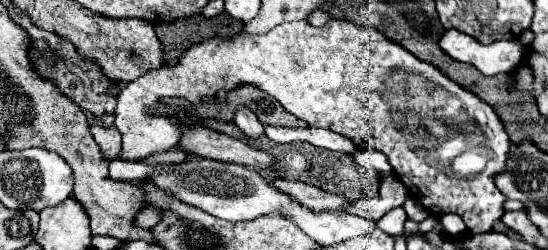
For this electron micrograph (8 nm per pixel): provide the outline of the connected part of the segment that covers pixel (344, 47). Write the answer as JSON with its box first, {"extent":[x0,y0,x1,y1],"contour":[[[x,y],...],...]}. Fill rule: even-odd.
{"extent":[115,20,511,234],"contour":[[[305,20],[283,22],[271,28],[267,34],[251,34],[241,30],[231,38],[209,38],[187,48],[175,66],[149,70],[141,78],[129,82],[119,94],[115,114],[115,128],[121,132],[123,138],[123,160],[137,162],[145,156],[177,146],[181,138],[181,126],[169,116],[153,112],[161,98],[181,96],[187,98],[191,104],[199,104],[215,98],[219,90],[231,92],[245,84],[261,88],[263,92],[273,96],[289,114],[305,120],[313,128],[327,128],[341,136],[347,136],[359,150],[375,148],[383,152],[393,166],[393,172],[409,188],[411,196],[421,202],[433,216],[441,218],[449,212],[459,214],[471,234],[481,234],[493,230],[493,224],[505,214],[503,204],[507,198],[495,186],[495,176],[499,176],[507,168],[505,160],[509,158],[511,142],[505,134],[503,122],[497,118],[493,108],[489,108],[473,92],[461,88],[453,80],[447,80],[435,66],[411,56],[411,52],[407,52],[399,44],[387,40],[381,32],[357,26],[347,20],[333,20],[327,28],[315,28]],[[429,120],[433,132],[427,132],[425,122]],[[463,152],[469,154],[469,164],[453,164],[455,154]]]}

